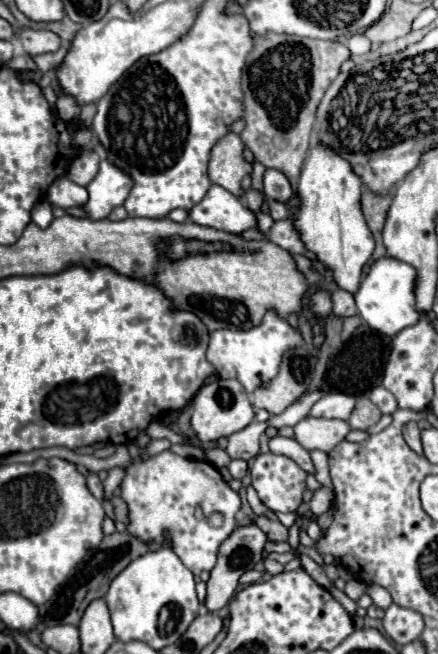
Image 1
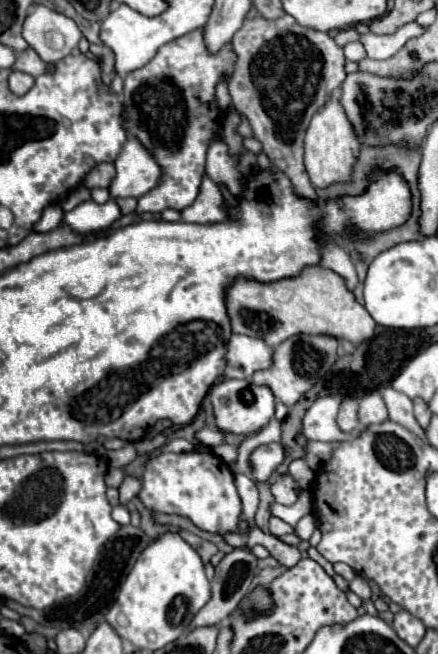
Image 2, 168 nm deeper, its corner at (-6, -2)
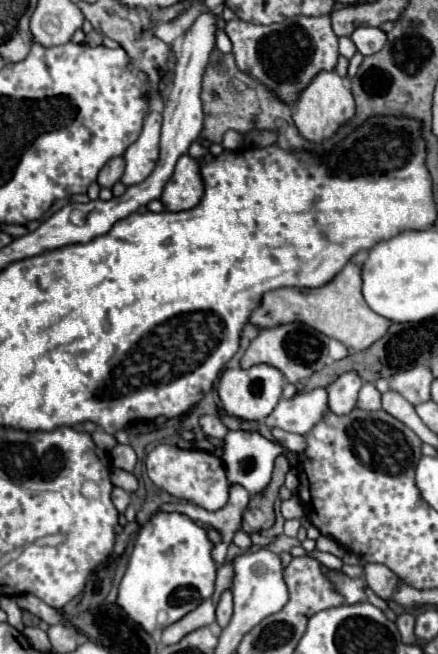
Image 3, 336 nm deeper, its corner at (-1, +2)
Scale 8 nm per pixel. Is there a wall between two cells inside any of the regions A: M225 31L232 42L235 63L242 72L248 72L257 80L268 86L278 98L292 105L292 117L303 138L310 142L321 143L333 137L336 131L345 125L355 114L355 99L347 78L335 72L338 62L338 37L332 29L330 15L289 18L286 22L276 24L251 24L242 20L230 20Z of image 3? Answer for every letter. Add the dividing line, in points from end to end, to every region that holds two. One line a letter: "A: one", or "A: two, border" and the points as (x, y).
A: two, border (333, 70), (319, 70), (291, 104)

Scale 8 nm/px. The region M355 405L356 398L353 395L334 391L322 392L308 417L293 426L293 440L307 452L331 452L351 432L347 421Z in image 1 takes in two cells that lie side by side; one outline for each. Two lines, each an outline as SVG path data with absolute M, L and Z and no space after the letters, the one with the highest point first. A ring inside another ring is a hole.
M322 392L321 397L312 406L308 417L320 419L339 419L348 421L356 405L353 395L343 392Z
M307 417L293 426L293 440L298 442L304 450L321 450L331 452L332 448L345 440L351 432L346 420L320 419Z

